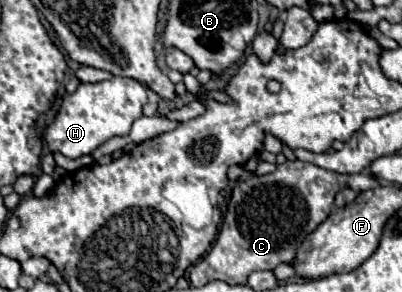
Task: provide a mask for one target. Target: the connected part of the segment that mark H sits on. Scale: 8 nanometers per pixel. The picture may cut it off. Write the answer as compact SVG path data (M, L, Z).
M112 77L100 83L80 83L72 95L62 97L62 109L58 109L58 117L46 129L50 151L60 151L68 159L78 159L90 155L110 137L128 135L134 119L142 115L142 107L148 101L146 93L146 85L124 77Z

